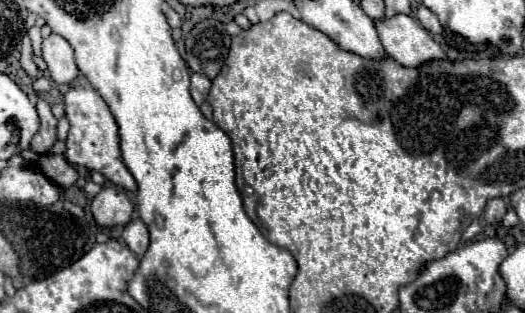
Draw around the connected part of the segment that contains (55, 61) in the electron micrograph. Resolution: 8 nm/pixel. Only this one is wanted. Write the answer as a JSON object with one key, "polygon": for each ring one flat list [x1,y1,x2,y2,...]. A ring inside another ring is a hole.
{"polygon":[[59,34,47,36,41,44,41,56,47,62,47,70,55,84,69,84,71,80,77,78,79,70,73,58,73,48,63,36]]}

